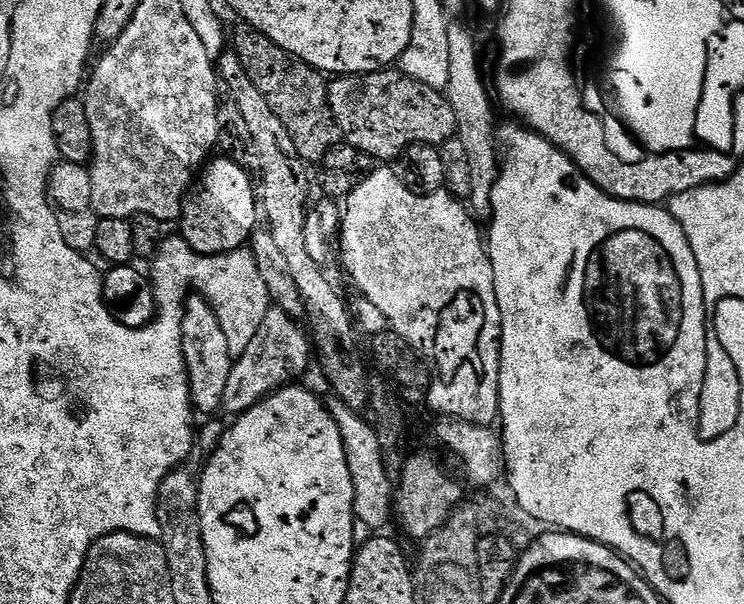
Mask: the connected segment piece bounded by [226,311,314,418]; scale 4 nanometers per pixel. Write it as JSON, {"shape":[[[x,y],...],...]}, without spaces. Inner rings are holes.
{"shape":[[[273,311],[267,317],[262,331],[250,341],[248,348],[232,365],[232,378],[228,381],[226,408],[239,418],[260,404],[267,396],[299,381],[300,375],[314,364],[314,344],[309,333],[296,320],[291,320],[284,312]]]}

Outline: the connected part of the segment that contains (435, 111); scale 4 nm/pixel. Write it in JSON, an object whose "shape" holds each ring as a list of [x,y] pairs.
{"shape":[[[400,70],[370,72],[363,76],[337,76],[328,85],[328,100],[332,103],[332,113],[346,133],[347,143],[359,148],[365,157],[377,156],[380,162],[392,162],[388,160],[395,156],[403,157],[416,144],[440,146],[443,140],[451,141],[451,136],[456,130],[458,132],[458,120],[445,93],[404,75]]]}

